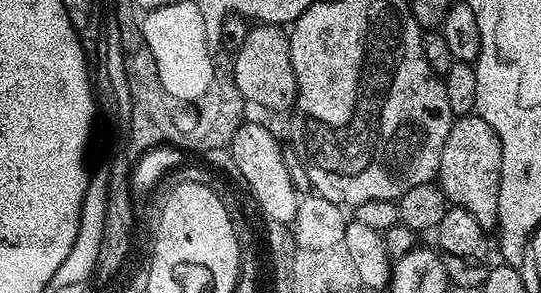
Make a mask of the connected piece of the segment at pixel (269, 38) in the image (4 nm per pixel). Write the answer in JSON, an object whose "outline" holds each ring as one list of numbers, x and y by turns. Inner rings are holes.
{"outline":[[255,25,248,30,245,41,238,51,234,52,235,59,235,84,234,90,240,96,243,95,251,103,256,103,259,107,268,107,271,111,290,112,295,106,297,97,297,77,293,67,293,57,291,56,291,41,288,32,279,25]]}

